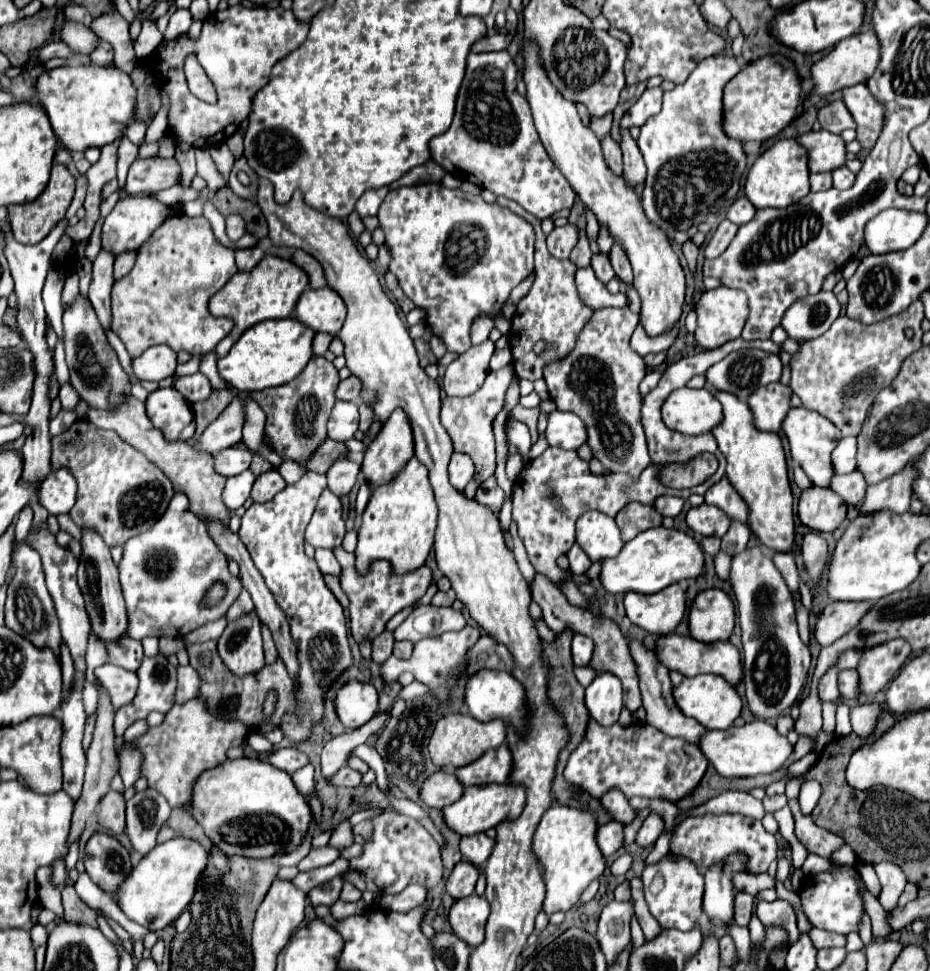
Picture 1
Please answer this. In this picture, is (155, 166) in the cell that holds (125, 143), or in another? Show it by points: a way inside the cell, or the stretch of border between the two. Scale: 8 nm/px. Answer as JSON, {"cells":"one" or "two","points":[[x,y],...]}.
{"cells":"two","points":[[129,195],[128,193],[126,193],[124,185],[126,184],[128,170],[131,164],[138,158]]}

